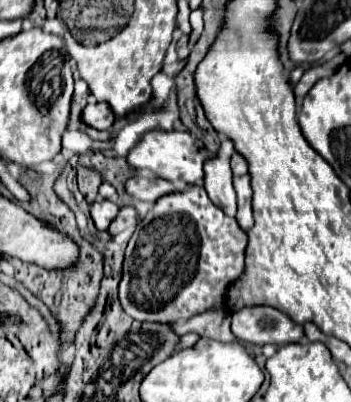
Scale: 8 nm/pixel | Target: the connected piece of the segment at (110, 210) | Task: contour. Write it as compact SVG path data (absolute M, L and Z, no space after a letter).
M96 199L90 205L90 217L96 223L96 229L100 229L100 231L108 229L110 221L116 215L118 215L118 205L114 201L110 201L110 199Z

